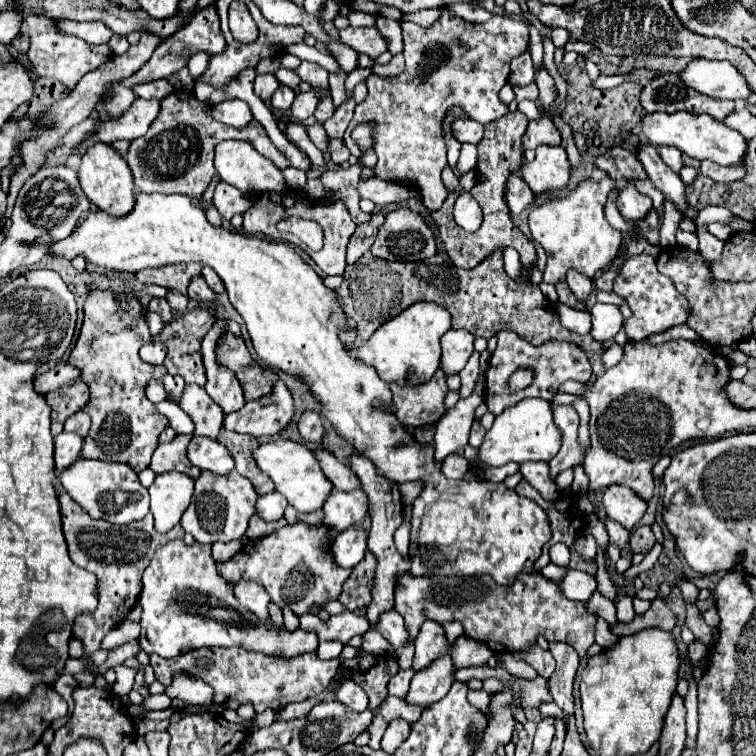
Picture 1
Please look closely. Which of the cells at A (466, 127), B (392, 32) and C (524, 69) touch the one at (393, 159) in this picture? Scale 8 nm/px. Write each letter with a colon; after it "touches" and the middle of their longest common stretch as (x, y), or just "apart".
A: touches (476, 120)
B: touches (402, 37)
C: touches (509, 64)

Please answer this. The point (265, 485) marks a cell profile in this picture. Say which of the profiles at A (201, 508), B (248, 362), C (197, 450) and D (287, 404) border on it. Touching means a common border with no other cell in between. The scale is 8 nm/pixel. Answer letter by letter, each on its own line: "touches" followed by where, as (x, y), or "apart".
A: touches (247, 479)
B: apart
C: touches (227, 451)
D: touches (240, 432)

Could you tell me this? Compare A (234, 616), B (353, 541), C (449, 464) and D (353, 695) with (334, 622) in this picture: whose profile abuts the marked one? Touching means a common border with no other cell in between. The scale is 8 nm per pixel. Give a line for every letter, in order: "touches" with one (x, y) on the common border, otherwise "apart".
A: touches (311, 631)
B: apart
C: apart
D: apart

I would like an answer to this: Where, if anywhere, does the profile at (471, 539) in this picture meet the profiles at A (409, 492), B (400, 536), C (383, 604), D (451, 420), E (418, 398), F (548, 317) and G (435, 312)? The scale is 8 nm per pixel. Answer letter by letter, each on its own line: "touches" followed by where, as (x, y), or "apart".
A: touches (419, 492)
B: touches (409, 540)
C: touches (376, 467)
D: touches (434, 454)
E: touches (396, 417)
F: touches (342, 307)
G: touches (370, 366)

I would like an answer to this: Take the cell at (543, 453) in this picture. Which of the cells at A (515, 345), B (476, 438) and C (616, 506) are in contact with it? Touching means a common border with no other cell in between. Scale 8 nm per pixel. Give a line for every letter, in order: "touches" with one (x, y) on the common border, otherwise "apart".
A: touches (524, 399)
B: touches (483, 439)
C: apart

